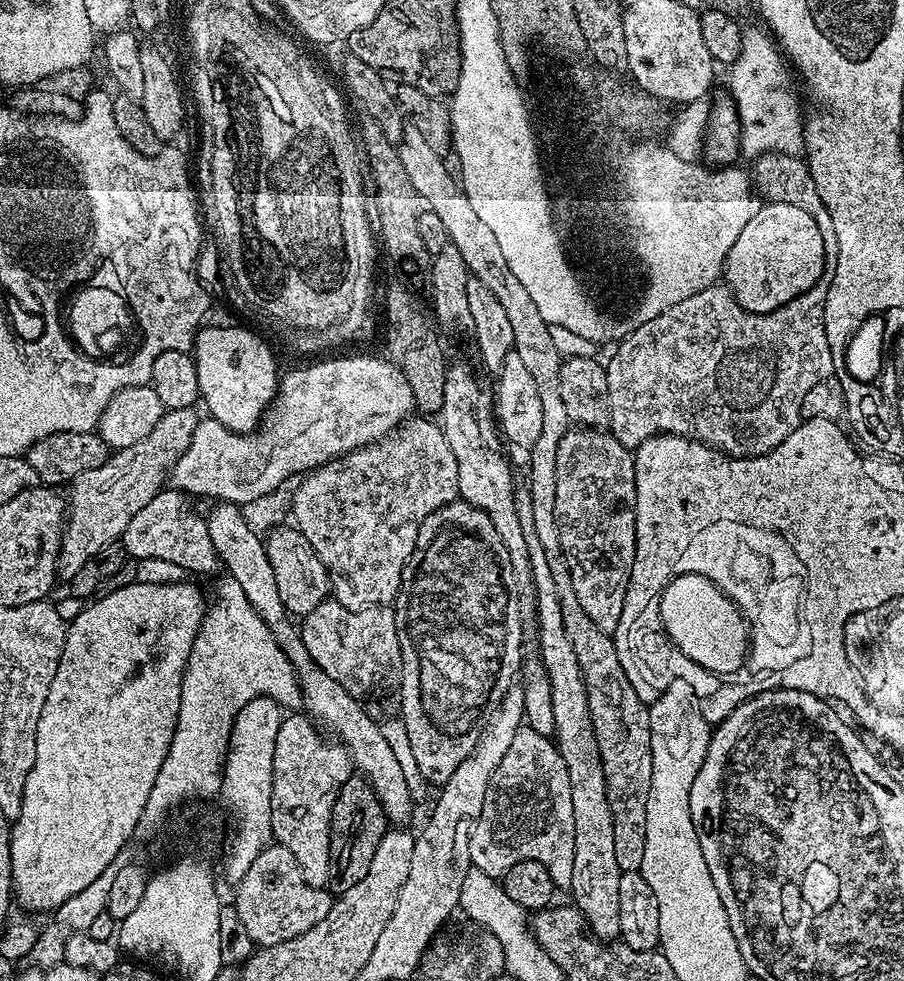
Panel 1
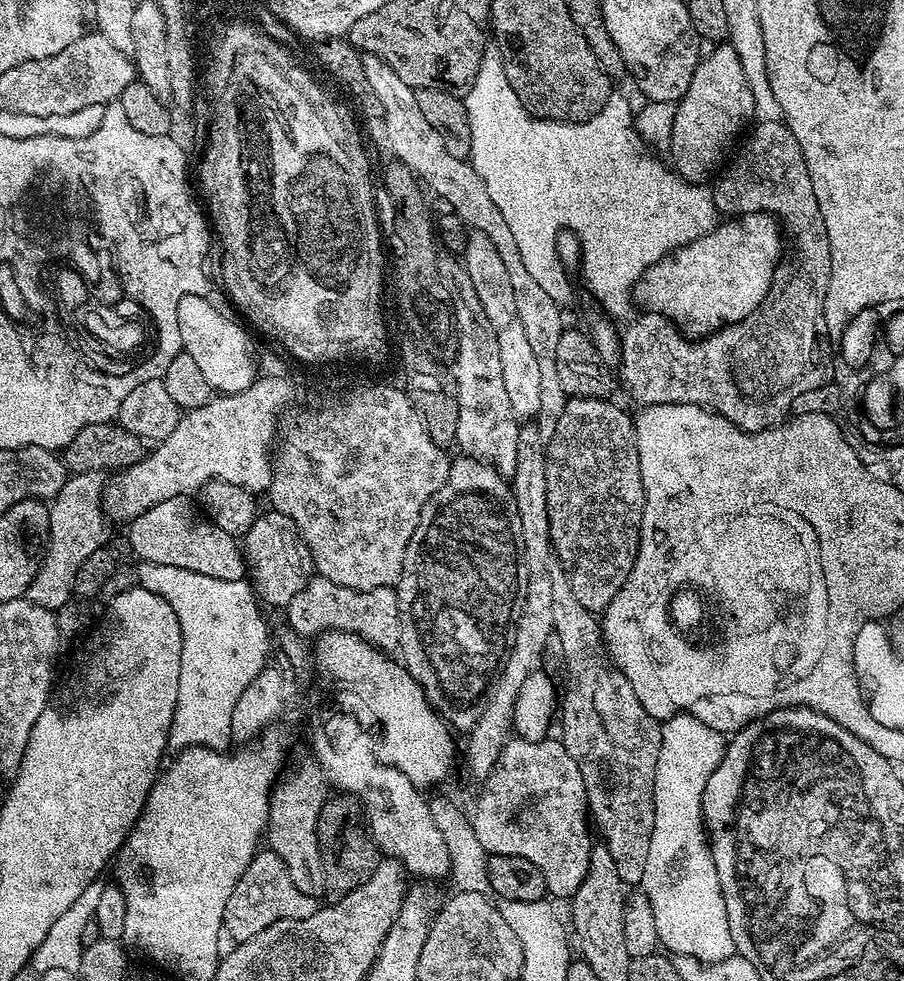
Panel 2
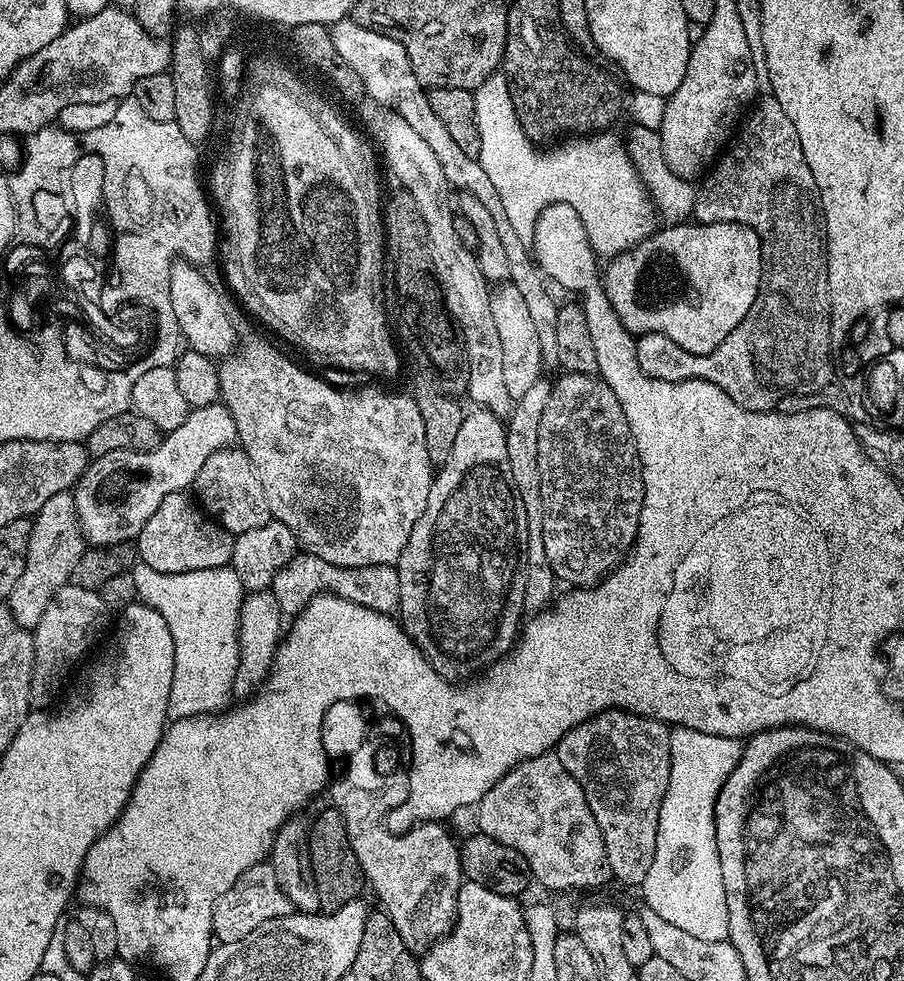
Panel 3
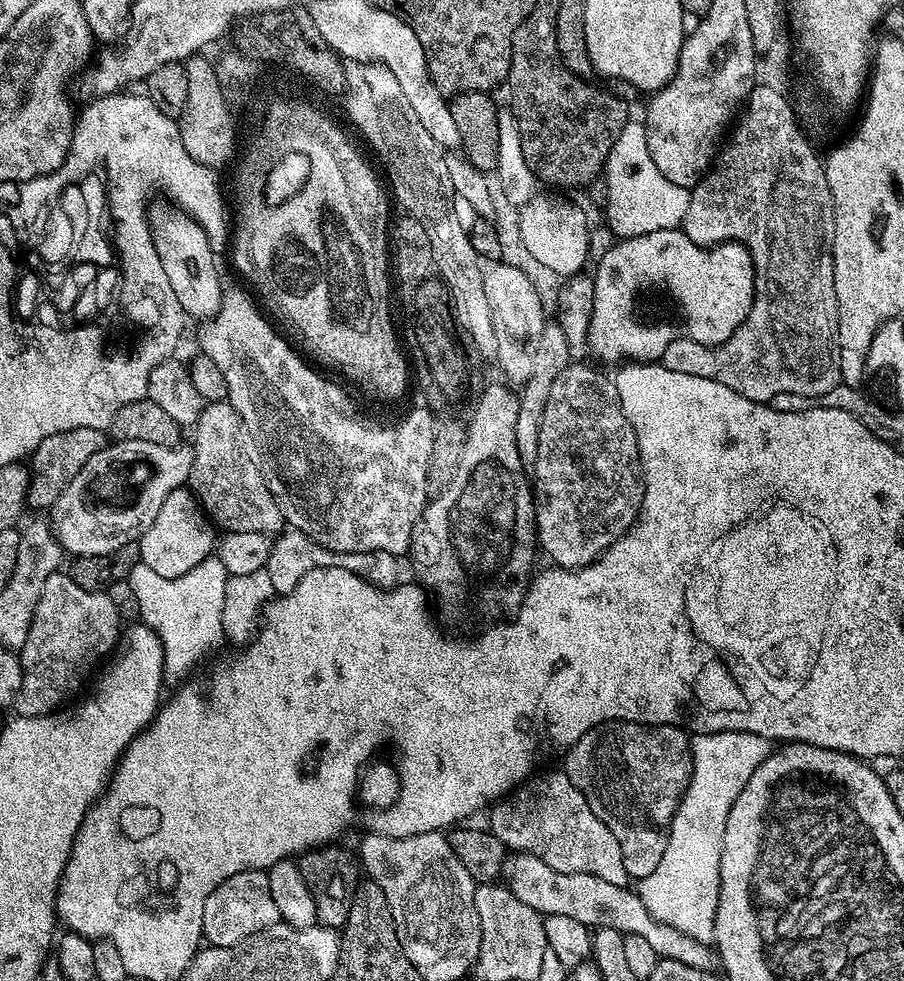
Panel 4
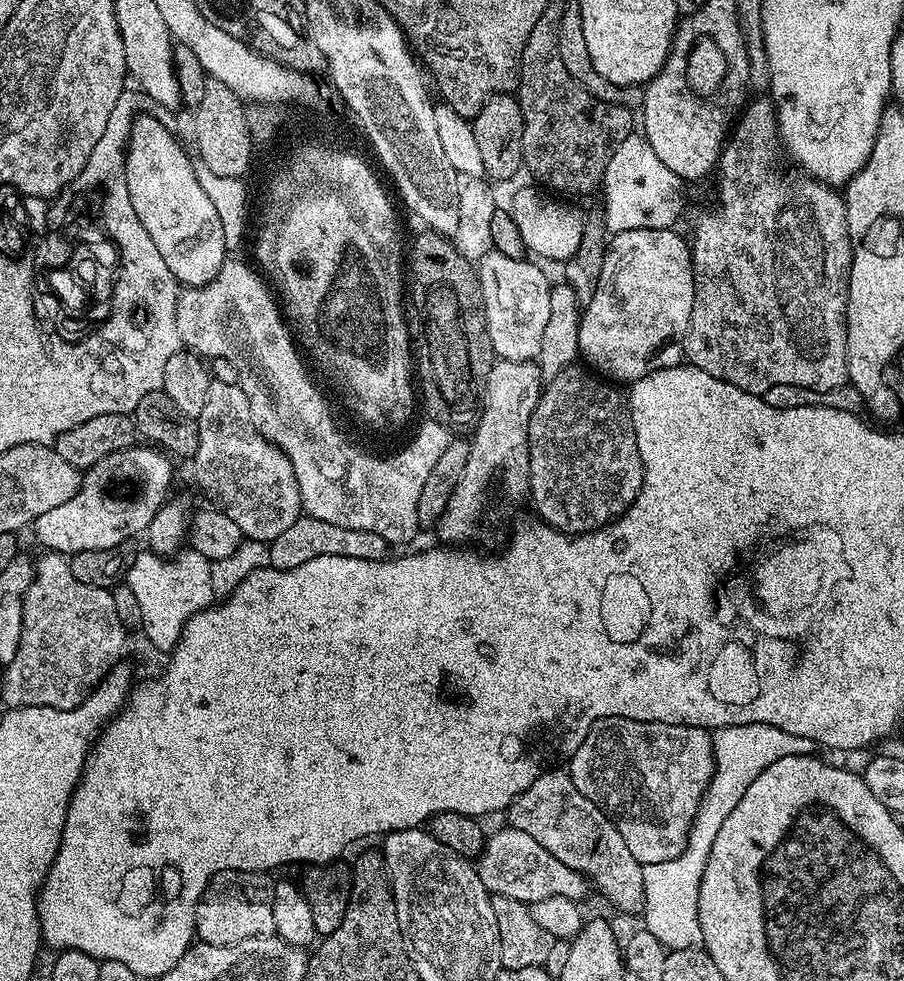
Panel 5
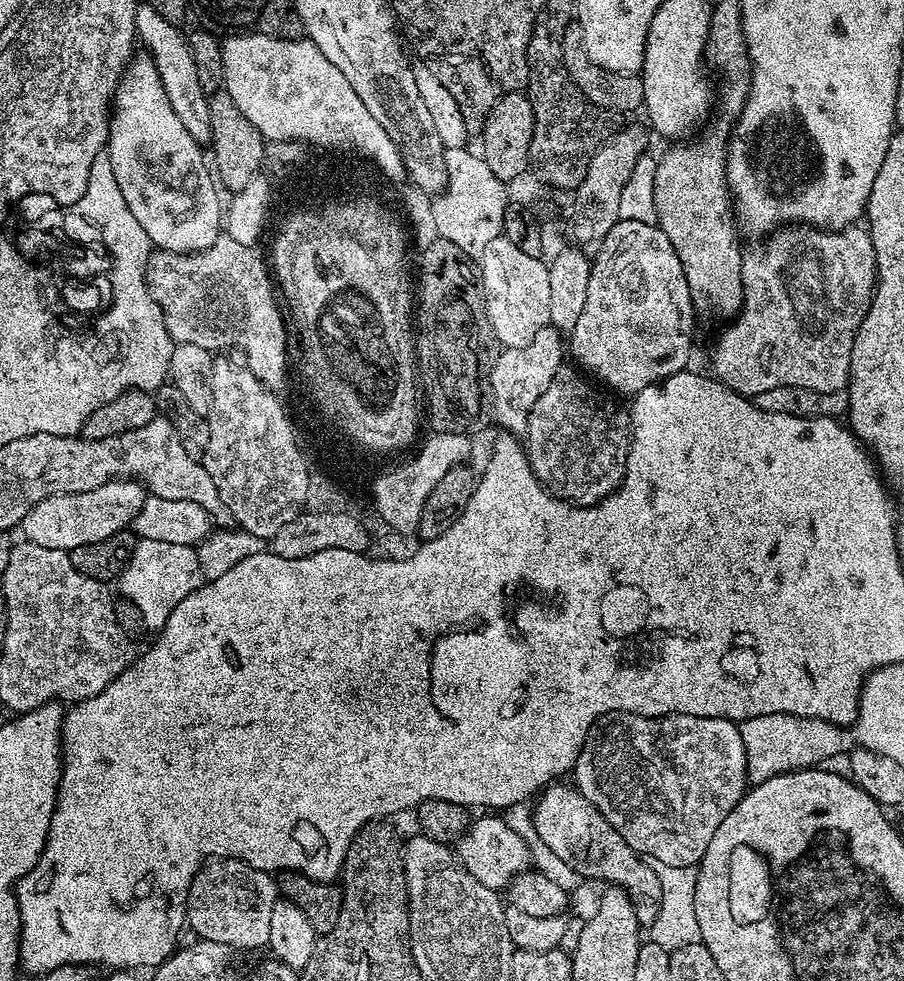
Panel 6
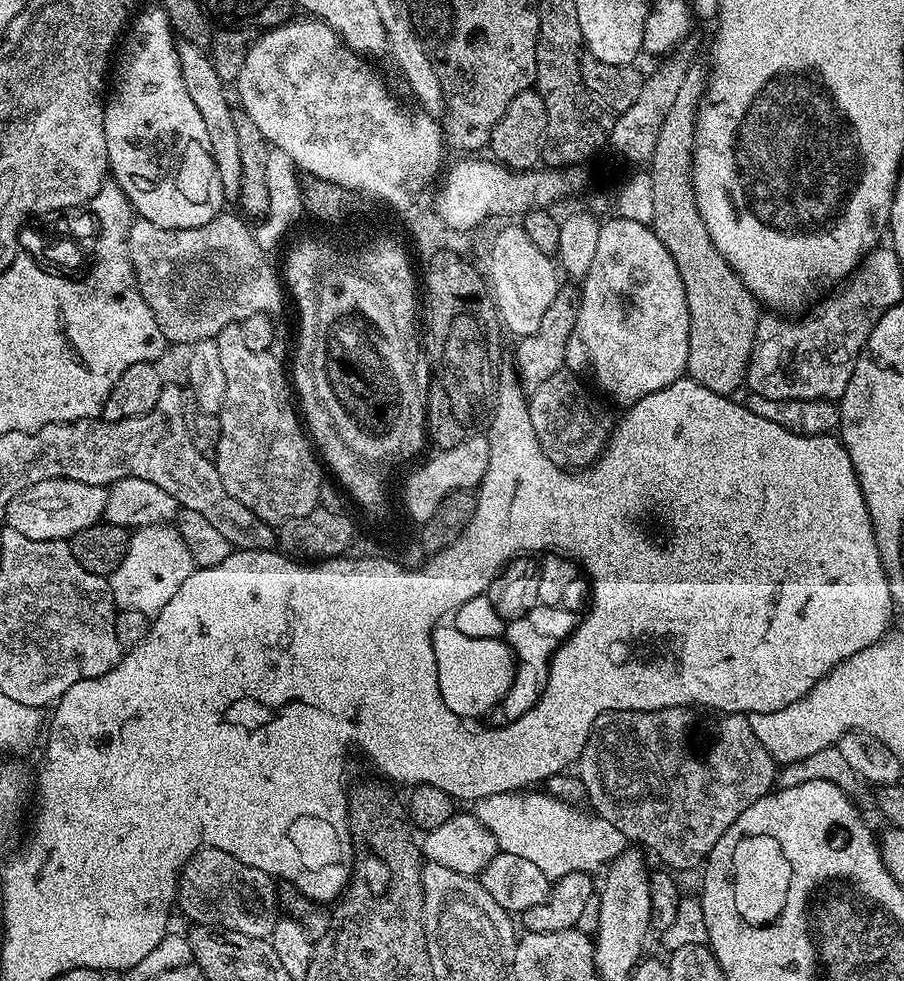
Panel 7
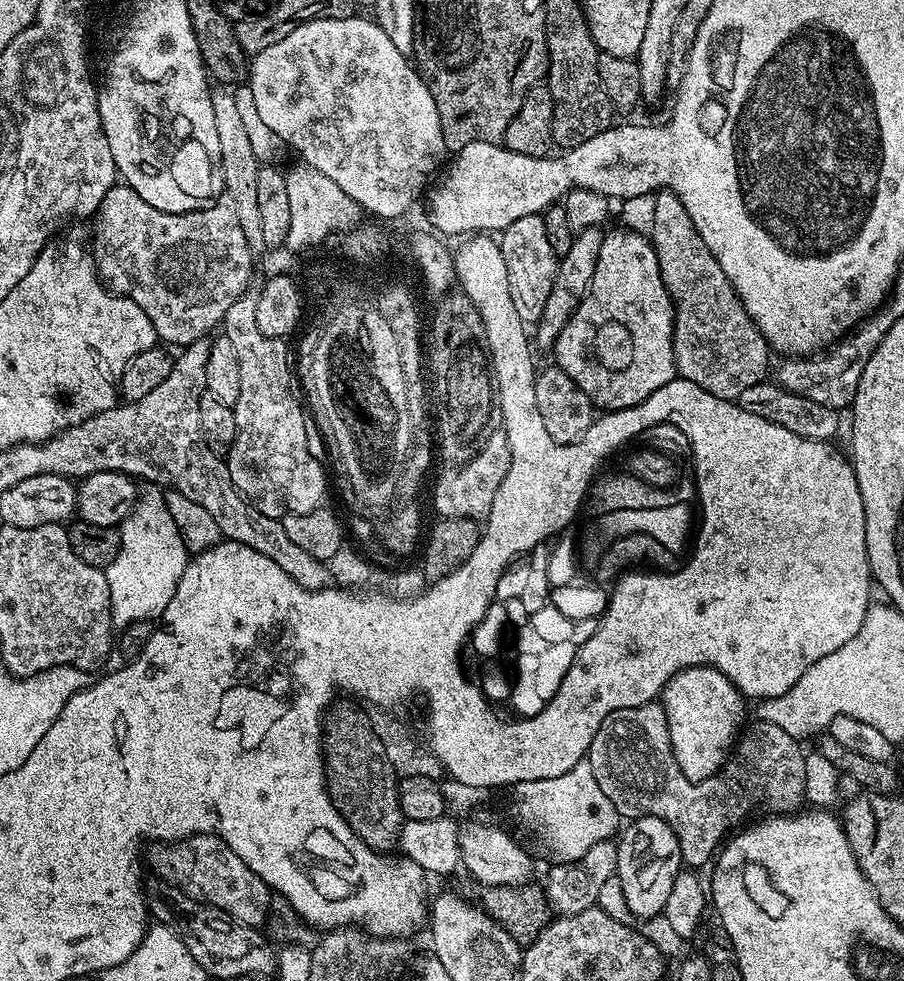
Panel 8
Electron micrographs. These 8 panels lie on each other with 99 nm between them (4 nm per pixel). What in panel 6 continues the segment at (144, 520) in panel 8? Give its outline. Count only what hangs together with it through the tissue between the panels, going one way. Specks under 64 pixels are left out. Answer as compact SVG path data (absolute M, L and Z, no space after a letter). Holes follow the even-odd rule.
M137 539L136 549L126 570L120 575L118 587L120 587L119 595L123 599L134 602L134 606L142 610L145 629L159 630L166 626L174 606L178 606L178 602L182 602L186 594L199 588L201 583L195 547Z

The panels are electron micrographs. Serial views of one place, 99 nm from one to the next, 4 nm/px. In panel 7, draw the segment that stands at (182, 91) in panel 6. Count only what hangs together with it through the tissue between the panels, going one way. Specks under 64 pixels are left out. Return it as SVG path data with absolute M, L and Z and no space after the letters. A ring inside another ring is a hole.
M180 40L176 49L178 62L182 66L182 82L186 82L186 90L190 90L190 98L194 106L198 106L198 114L202 114L202 122L206 122L208 144L212 148L214 166L220 175L224 199L228 202L239 201L242 186L242 157L238 151L238 133L234 130L234 108L233 105L228 105L228 96L224 93L225 81L218 78L212 65L212 57L205 49L185 40Z

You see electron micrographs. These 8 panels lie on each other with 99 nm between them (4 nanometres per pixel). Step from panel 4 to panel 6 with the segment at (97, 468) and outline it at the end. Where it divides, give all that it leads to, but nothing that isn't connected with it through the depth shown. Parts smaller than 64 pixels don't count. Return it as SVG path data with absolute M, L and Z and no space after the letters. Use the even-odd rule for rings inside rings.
M111 480L94 490L85 492L59 492L38 502L22 521L23 539L29 544L50 546L50 550L71 553L73 548L90 542L102 542L114 534L125 531L140 512L146 488L138 480Z

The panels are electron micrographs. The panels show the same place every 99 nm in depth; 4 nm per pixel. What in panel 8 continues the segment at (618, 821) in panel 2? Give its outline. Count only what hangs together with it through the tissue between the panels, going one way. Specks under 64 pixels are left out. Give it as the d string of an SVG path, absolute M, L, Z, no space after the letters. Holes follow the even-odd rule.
M656 702L618 709L598 726L586 762L594 770L602 794L614 802L614 810L618 810L621 818L633 821L640 816L653 816L671 826L681 846L683 863L689 869L700 870L704 863L707 865L726 837L735 833L745 823L743 820L767 800L772 810L780 814L795 813L805 803L805 753L796 745L797 737L786 734L782 726L749 723L728 763L715 776L688 788L684 784L686 774L672 768L668 748L652 744L652 728L664 728L667 721L663 707Z

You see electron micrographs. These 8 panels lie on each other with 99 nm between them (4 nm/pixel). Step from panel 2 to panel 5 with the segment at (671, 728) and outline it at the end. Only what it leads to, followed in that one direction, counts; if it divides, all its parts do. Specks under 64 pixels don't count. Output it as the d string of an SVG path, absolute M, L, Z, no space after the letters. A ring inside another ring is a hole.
M743 724L715 729L712 732L712 749L716 755L716 773L700 800L700 809L690 826L682 854L673 860L644 865L642 924L658 938L658 942L673 952L703 945L702 926L698 922L698 890L702 874L710 858L710 846L714 846L714 838L718 830L722 830L722 822L730 818L730 810L734 810L742 794L746 794L746 786L750 786L750 782L754 782L766 766L778 762L778 758L813 755L814 745L810 738L786 734L786 730L778 730L778 726Z

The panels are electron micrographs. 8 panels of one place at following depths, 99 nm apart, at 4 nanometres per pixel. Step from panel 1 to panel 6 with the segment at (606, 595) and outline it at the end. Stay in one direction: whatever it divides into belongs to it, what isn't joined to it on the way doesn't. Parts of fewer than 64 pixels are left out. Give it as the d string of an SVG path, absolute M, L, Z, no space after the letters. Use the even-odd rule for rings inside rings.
M562 366L554 374L550 386L542 390L542 398L530 410L526 433L528 464L552 495L577 506L599 504L619 488L628 469L630 412L627 407L619 408L611 400L613 397L601 391L583 371L568 367Z

